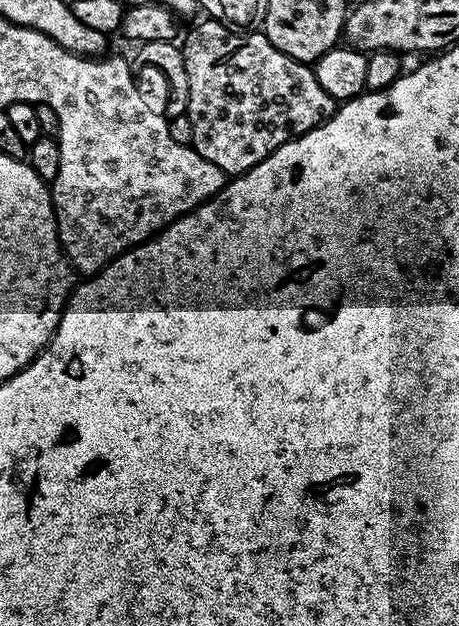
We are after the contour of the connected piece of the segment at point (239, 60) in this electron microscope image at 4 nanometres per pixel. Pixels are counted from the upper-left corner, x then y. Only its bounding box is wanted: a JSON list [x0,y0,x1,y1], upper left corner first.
[182,18,338,177]

